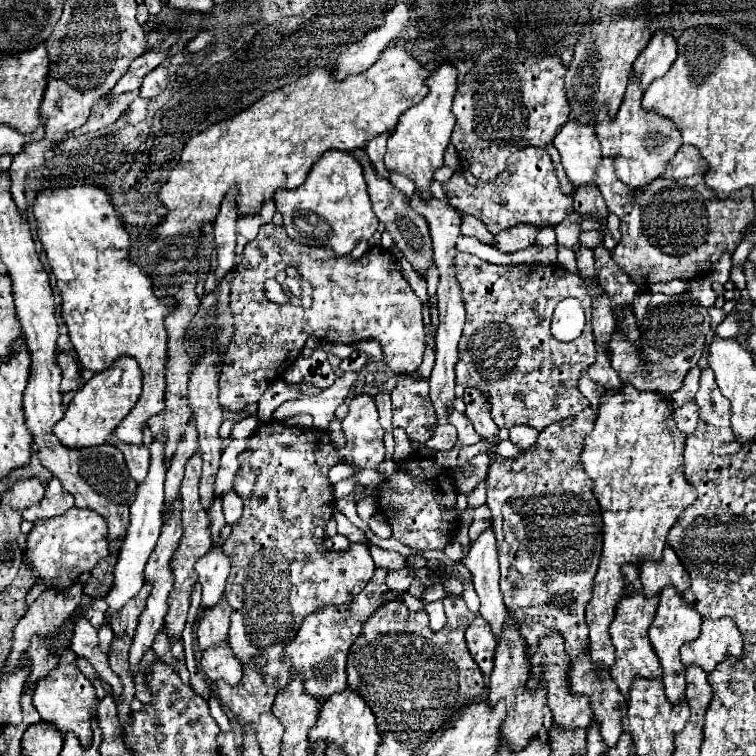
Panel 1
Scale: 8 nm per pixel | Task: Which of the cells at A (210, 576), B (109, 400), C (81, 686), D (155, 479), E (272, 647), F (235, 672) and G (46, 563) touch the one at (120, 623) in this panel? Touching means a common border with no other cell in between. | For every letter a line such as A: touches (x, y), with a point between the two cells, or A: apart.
A: apart
B: apart
C: apart
D: touches (127, 602)
E: apart
F: apart
G: apart

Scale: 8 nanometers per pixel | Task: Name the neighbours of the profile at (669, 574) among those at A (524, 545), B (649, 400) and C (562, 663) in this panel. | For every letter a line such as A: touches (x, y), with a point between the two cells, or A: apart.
A: apart
B: touches (655, 561)
C: apart

